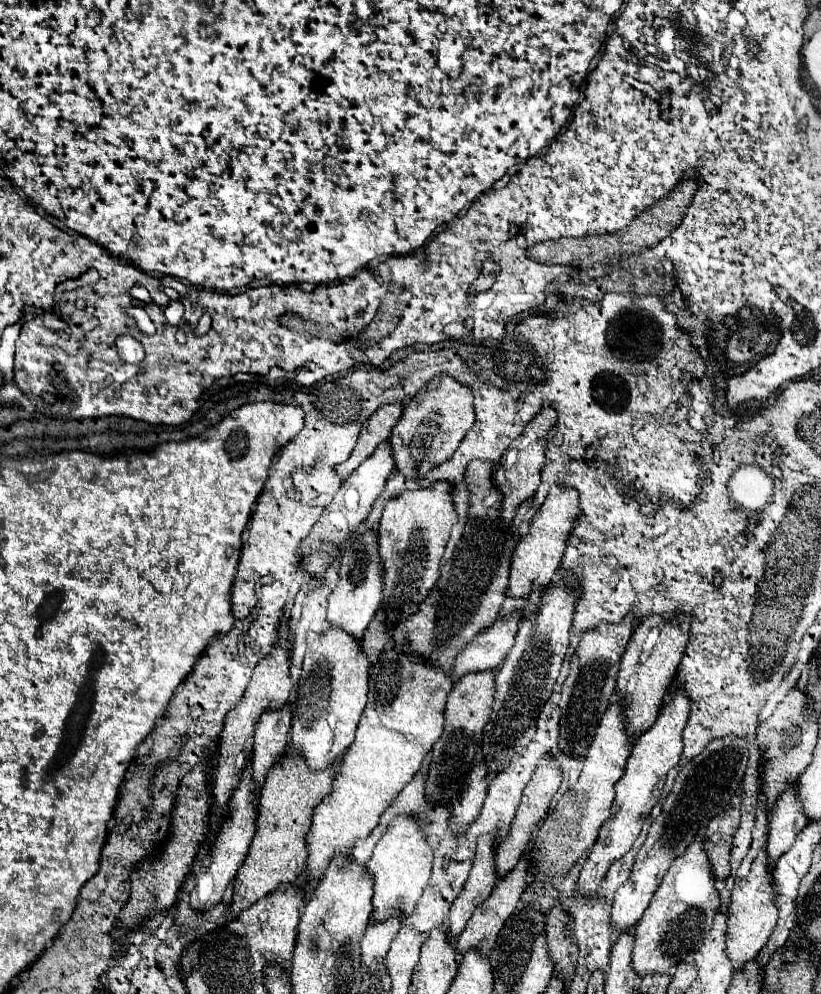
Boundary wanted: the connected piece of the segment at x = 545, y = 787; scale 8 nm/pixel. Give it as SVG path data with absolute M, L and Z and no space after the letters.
M544 755L540 759L536 771L532 773L532 779L528 781L524 793L522 793L522 801L520 801L518 811L516 811L516 817L514 817L514 821L510 825L508 837L498 845L498 851L496 851L498 877L504 877L508 871L512 871L512 867L518 863L520 855L526 851L526 847L528 847L528 843L532 839L532 831L538 825L538 821L544 817L544 813L548 811L548 803L554 797L554 793L558 791L560 781L562 781L562 767L560 767L560 763L552 755Z

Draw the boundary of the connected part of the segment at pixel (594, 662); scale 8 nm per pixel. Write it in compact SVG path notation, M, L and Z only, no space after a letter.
M626 615L618 625L600 623L596 629L584 631L576 653L570 661L570 675L562 685L562 729L560 743L586 743L592 739L592 731L596 731L596 723L600 723L612 695L616 693L616 675L620 671L620 659L626 651L630 635L634 633L634 617Z

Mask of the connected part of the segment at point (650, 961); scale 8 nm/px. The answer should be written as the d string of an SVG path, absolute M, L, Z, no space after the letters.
M696 839L684 855L676 857L666 871L658 891L652 897L650 907L644 911L640 923L634 927L634 949L632 967L638 975L674 971L694 949L700 947L702 939L712 927L712 919L720 907L720 897L714 887L712 865L702 847L702 839Z

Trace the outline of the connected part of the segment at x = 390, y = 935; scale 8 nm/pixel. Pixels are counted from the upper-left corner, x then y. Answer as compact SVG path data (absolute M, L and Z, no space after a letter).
M394 911L390 915L390 919L386 921L376 921L376 923L370 923L362 941L360 941L360 947L362 947L362 965L366 969L382 969L382 959L386 957L388 949L390 949L390 943L392 939L396 937L400 925L402 925L402 913L400 911Z

